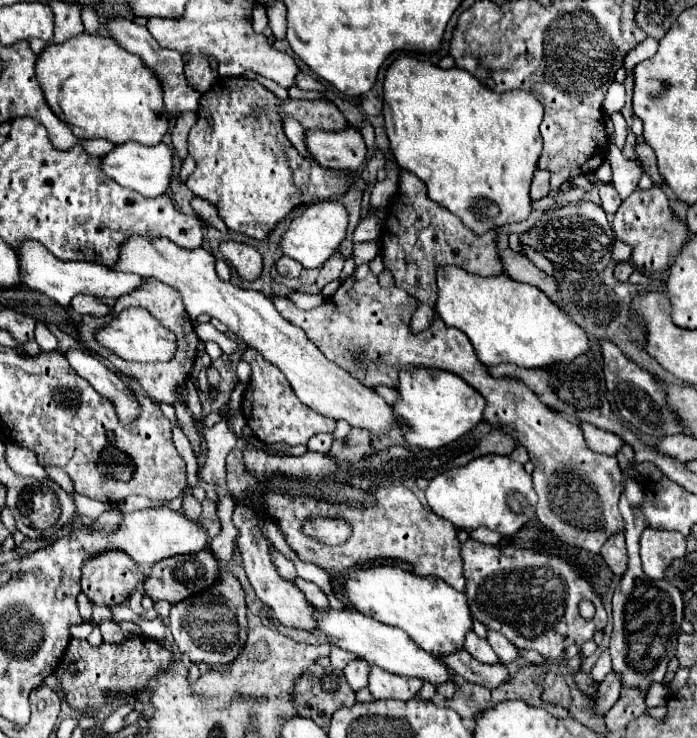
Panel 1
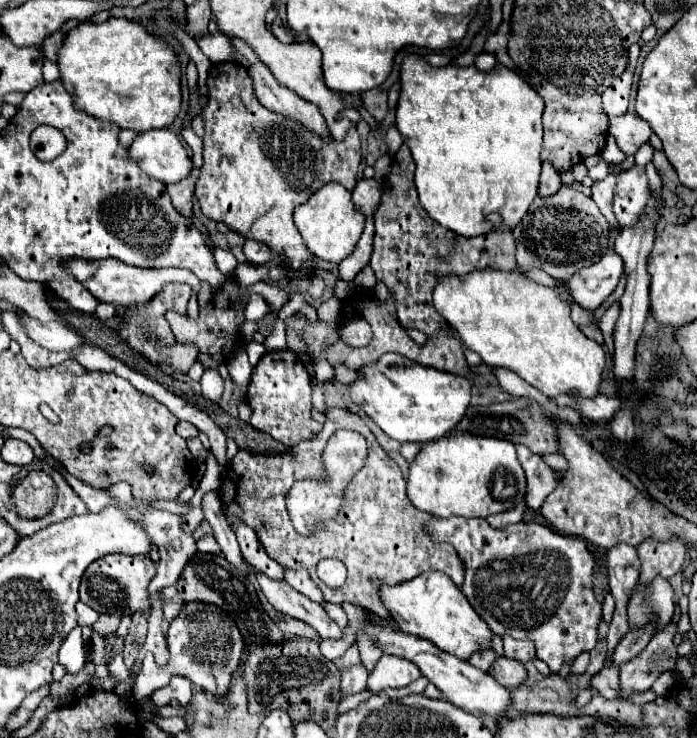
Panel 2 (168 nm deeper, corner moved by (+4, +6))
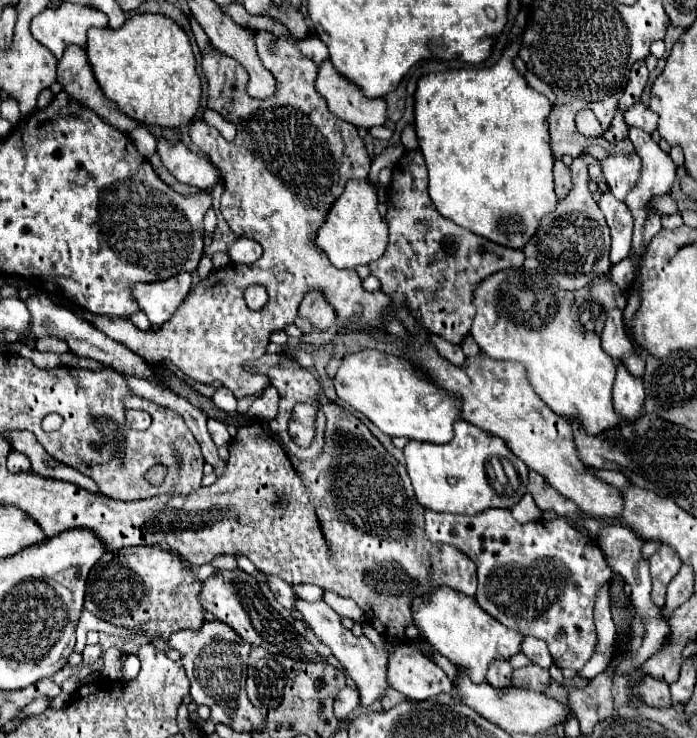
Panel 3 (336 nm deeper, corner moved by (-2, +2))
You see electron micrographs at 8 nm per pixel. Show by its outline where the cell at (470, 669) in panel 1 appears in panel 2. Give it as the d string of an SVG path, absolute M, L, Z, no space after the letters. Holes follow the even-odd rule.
M498 656L490 666L490 676L496 678L496 682L500 682L504 688L510 690L510 688L516 688L524 682L526 668L516 660L510 660L506 656Z

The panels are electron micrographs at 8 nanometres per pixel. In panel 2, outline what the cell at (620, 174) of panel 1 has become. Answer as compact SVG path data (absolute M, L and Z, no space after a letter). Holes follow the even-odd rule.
M626 112L624 116L618 116L618 118L610 118L608 130L616 138L616 144L624 152L626 158L636 156L638 148L642 144L646 144L652 134L650 126L642 118L634 116L630 112Z

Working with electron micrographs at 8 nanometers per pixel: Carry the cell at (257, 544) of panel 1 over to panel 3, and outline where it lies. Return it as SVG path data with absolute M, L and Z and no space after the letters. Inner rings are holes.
M298 600L296 612L314 630L316 638L322 640L326 646L332 648L332 654L336 656L336 660L350 674L350 678L356 682L356 688L360 692L360 704L362 706L370 706L376 700L382 700L386 696L386 688L388 688L386 670L388 670L388 654L390 654L388 648L376 648L366 636L354 636L348 628L344 628L340 624L340 616L324 600L318 600L318 602Z

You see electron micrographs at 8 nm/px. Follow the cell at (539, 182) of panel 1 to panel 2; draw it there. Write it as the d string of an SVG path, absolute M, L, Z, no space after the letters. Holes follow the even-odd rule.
M550 162L542 164L542 176L540 176L540 188L538 188L538 196L552 196L560 190L562 182L560 182L560 174L554 170L554 166Z

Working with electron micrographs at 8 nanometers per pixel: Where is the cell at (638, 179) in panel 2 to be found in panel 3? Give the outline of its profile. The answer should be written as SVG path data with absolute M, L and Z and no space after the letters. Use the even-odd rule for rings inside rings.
M614 152L608 154L602 160L602 174L606 184L610 186L610 192L618 198L624 200L634 182L638 180L642 162L638 154L626 154L626 152Z

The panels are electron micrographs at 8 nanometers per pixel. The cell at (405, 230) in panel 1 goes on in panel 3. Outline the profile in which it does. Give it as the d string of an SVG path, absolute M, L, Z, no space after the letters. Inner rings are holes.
M420 150L406 152L394 168L392 184L388 186L388 214L386 220L390 224L390 242L386 254L374 262L370 262L370 270L382 282L382 290L394 298L396 304L406 306L418 318L418 322L436 336L452 344L460 344L462 338L470 332L476 308L472 304L476 286L488 278L490 274L506 268L520 268L524 262L524 254L520 250L510 250L506 246L498 246L470 230L456 226L454 222L440 216L436 206L428 196L428 172L424 164L424 156Z

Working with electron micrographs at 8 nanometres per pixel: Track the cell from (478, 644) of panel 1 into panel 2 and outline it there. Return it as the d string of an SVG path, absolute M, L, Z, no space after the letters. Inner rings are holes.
M488 648L488 650L478 650L476 654L472 654L468 662L472 666L476 666L476 668L480 668L480 670L486 672L490 668L490 664L494 662L494 658L496 658L496 652L492 648Z

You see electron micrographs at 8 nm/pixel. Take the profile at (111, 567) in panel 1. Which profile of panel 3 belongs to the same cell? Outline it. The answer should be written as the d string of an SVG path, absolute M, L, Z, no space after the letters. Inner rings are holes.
M158 544L154 546L128 546L128 548L120 548L114 552L106 552L98 564L94 564L94 568L88 574L88 582L86 582L86 598L84 598L84 608L90 610L94 616L98 616L100 620L106 620L114 626L120 628L136 628L142 626L144 636L148 640L152 640L154 636L162 636L164 640L168 640L168 636L172 632L190 628L190 630L200 630L200 626L204 624L204 606L198 600L202 582L196 580L196 572L194 568L188 568L184 564L184 560L168 550L162 550Z

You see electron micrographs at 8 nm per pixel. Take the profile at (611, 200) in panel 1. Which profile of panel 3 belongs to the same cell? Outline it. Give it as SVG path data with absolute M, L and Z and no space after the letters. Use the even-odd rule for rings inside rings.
M610 192L602 194L598 204L606 216L606 222L612 234L610 260L612 264L618 264L620 260L628 258L632 250L632 212L624 202L616 200Z

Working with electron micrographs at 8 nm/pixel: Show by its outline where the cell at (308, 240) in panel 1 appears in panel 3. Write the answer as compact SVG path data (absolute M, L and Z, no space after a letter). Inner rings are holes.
M350 180L346 184L344 194L330 208L330 214L328 214L324 226L320 228L316 242L328 254L330 262L336 268L356 268L358 264L370 264L384 254L386 244L388 244L388 222L378 212L378 196L376 196L376 190L372 188L372 184L368 180Z

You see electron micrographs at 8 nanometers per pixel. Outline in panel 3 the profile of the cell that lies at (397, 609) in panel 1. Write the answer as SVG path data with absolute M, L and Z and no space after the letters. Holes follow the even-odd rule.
M446 586L438 588L430 596L414 598L414 624L420 628L422 636L454 666L464 670L472 682L482 684L486 680L488 666L494 660L508 660L520 652L522 634L518 630L506 628L496 618L490 618L478 602L470 596L448 590Z

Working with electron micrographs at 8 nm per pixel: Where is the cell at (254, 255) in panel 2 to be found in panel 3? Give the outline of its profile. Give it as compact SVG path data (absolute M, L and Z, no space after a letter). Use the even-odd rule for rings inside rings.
M242 236L228 248L228 254L234 264L254 264L262 256L262 246Z

